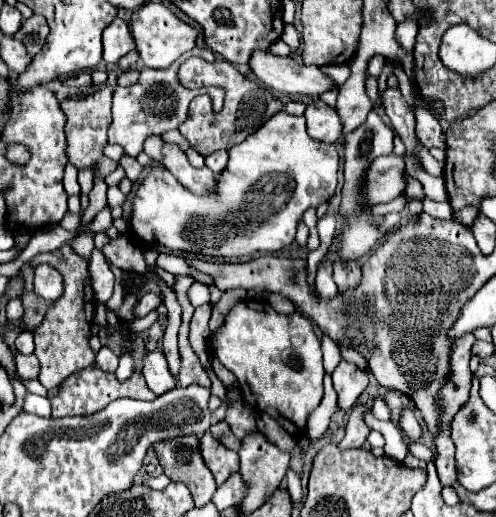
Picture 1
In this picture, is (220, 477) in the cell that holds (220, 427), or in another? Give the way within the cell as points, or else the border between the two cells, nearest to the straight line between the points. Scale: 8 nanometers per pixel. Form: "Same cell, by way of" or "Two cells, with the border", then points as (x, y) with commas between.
Two cells, with the border (208, 431), (225, 448), (239, 453)

